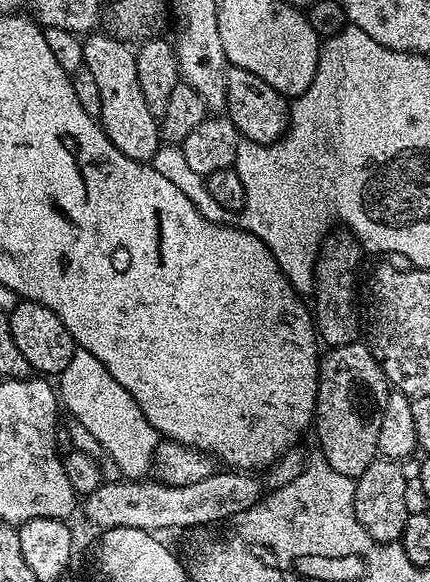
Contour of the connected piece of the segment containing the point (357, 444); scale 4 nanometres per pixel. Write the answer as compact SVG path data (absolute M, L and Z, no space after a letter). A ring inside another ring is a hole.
M357 343L355 345L337 345L327 350L328 354L319 358L320 376L316 379L316 412L314 414L314 430L316 429L316 437L320 440L320 449L324 452L323 460L330 467L334 467L334 471L338 475L346 475L350 478L357 478L362 475L362 471L366 471L366 467L370 467L372 461L377 460L378 454L378 430L382 428L382 411L386 407L386 399L390 392L390 386L386 375L382 371L382 367L374 359L374 355L368 349L367 344Z

